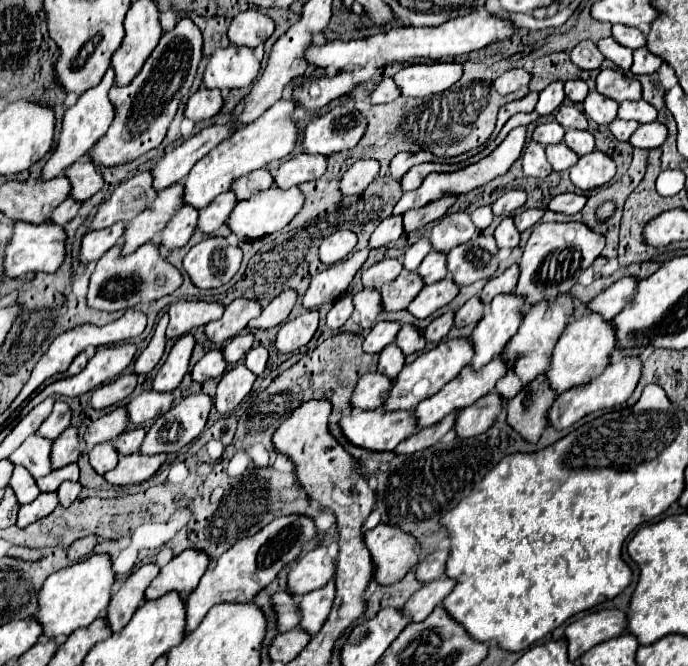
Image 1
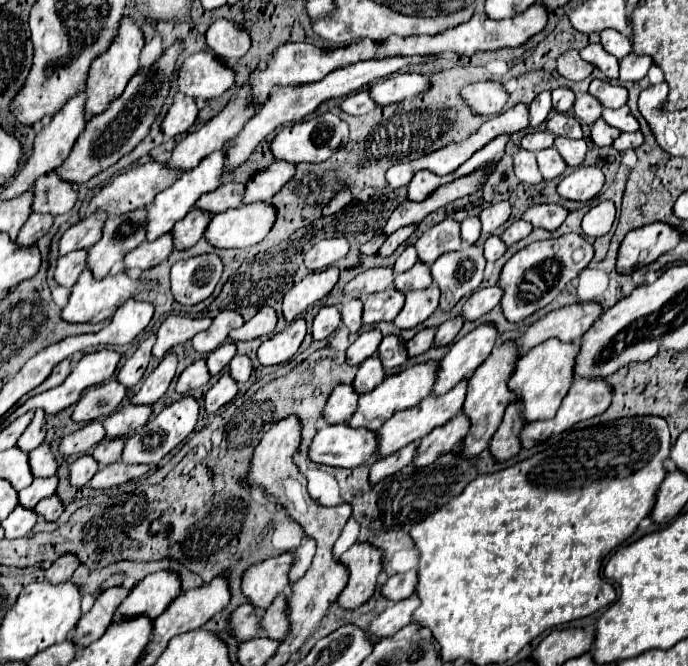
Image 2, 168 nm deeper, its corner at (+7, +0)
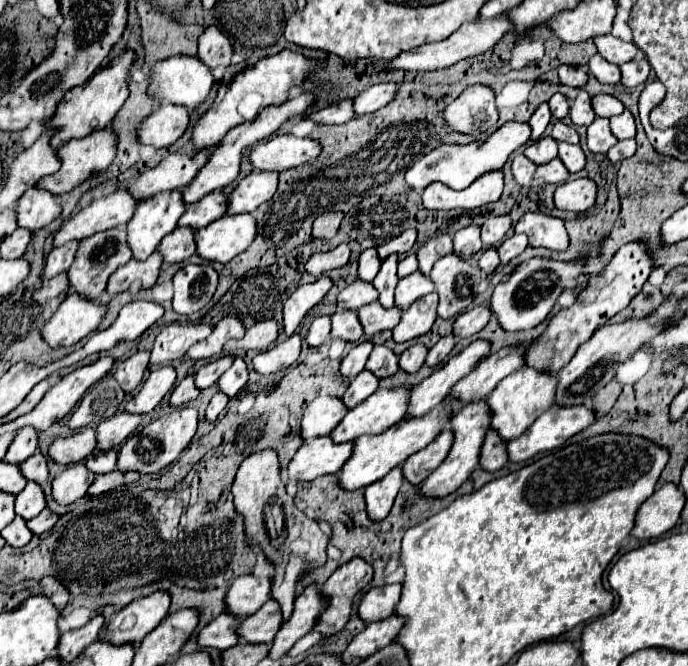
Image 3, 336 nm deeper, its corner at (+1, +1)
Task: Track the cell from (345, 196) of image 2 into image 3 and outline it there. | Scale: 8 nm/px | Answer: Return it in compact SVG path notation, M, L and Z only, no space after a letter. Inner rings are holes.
M323 213L319 215L315 221L313 221L313 233L311 237L313 239L331 239L337 229L339 229L339 223L343 219L343 213Z

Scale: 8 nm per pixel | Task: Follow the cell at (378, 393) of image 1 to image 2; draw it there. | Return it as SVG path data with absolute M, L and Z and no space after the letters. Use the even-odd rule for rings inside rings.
M339 384L329 396L323 416L331 424L347 422L355 414L357 406L359 406L359 392L351 384Z

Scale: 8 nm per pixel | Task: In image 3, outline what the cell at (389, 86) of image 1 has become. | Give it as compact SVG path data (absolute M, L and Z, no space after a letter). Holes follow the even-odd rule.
M345 99L345 101L339 101L335 105L329 105L329 107L321 109L321 111L307 113L305 117L311 119L311 121L317 121L319 125L335 125L335 123L345 123L345 121L353 119L355 113L353 113L351 99Z

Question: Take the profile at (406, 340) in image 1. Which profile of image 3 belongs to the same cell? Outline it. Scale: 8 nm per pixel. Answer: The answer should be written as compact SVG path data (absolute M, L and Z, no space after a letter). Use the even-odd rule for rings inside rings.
M375 345L369 359L367 359L365 369L371 371L379 379L391 377L399 371L397 369L397 355L391 349L387 349L385 345Z

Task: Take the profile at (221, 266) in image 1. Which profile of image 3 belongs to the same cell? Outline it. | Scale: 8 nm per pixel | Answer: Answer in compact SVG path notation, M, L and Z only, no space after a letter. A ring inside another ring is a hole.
M185 265L173 275L173 287L173 311L191 315L211 301L217 289L217 271L211 265Z

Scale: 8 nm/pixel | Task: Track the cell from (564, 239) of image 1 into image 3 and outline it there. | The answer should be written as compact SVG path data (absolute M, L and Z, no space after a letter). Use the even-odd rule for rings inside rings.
M583 257L573 261L573 263L563 263L563 261L553 261L553 259L531 259L521 263L513 275L507 277L507 281L501 281L489 301L491 313L497 317L499 327L503 331L525 331L537 327L553 309L557 297L561 291L581 273L583 269Z

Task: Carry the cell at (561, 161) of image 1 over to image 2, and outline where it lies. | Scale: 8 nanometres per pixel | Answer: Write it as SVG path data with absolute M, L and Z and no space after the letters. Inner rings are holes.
M555 148L539 150L537 152L537 164L539 164L539 170L543 174L543 180L553 180L553 178L567 172L567 164L563 162L561 154Z

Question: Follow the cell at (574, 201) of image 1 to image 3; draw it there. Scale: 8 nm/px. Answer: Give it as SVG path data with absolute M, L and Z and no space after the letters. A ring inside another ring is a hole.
M525 213L515 225L515 233L525 233L531 247L547 247L553 251L565 251L569 247L563 221L543 213Z

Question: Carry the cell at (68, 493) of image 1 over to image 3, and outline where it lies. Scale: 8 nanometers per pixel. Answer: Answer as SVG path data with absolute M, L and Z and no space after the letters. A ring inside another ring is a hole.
M43 509L33 521L27 521L27 529L29 529L33 535L41 535L41 533L49 531L49 529L57 523L57 519L59 519L59 515L51 513L49 509Z

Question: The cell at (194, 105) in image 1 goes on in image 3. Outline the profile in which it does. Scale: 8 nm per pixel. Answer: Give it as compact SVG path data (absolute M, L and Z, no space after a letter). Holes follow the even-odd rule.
M161 103L157 111L147 115L137 125L137 141L141 145L151 145L155 149L173 145L189 125L189 115L185 107Z

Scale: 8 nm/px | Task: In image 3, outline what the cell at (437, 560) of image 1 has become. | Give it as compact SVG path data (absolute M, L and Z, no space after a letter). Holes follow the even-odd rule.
M383 585L383 587L373 587L367 591L367 595L363 597L363 603L359 603L357 615L359 619L363 619L367 625L387 619L393 615L395 603L401 597L401 585Z

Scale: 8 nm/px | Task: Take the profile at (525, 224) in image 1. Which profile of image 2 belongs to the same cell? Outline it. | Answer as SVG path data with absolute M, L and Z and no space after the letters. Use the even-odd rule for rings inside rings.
M521 218L521 220L515 220L515 222L501 234L501 238L503 238L503 242L505 242L507 246L511 246L511 244L519 242L521 238L525 238L531 230L533 230L531 222L527 222L527 220Z

